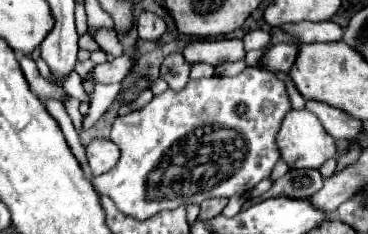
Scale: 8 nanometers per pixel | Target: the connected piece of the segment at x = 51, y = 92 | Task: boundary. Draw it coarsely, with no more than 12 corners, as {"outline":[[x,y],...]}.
{"outline":[[33,58],[19,60],[29,86],[41,100],[63,100],[65,90],[39,74]]}

